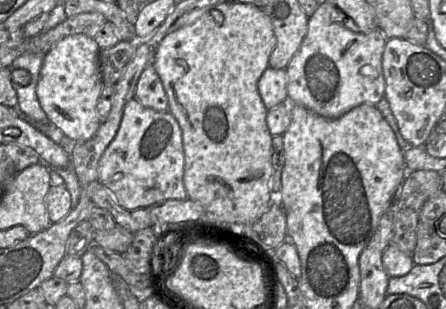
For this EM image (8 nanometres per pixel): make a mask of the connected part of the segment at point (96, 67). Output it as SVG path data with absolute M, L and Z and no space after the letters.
M84 34L63 38L44 55L40 76L36 85L37 98L47 115L48 122L76 142L91 139L101 125L97 113L97 102L104 88L99 62L100 51L101 48L98 46L95 38L90 38Z

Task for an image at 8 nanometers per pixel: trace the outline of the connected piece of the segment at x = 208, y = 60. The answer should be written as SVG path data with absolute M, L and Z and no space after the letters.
M226 1L213 6L194 23L184 26L166 35L159 44L155 57L154 67L163 83L169 99L169 111L177 119L183 135L184 174L183 183L188 198L200 203L207 212L228 224L244 224L254 222L264 215L272 205L270 179L273 174L272 165L272 138L266 122L268 109L266 108L259 90L258 82L263 72L269 67L269 58L275 48L276 37L269 17L263 10L253 4L236 1Z

